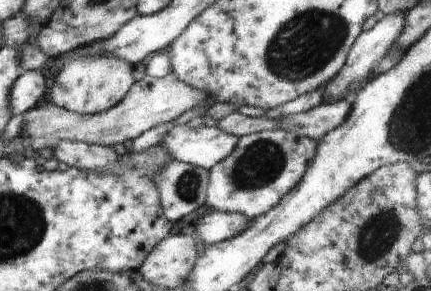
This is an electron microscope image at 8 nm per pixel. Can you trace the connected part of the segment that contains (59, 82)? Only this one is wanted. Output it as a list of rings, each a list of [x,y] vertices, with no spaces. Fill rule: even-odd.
[[[87,55],[69,61],[63,69],[55,75],[51,81],[53,87],[47,94],[55,106],[73,111],[79,114],[102,113],[111,109],[123,100],[129,89],[135,83],[133,77],[134,66],[119,59],[119,57],[107,57],[107,55]]]

